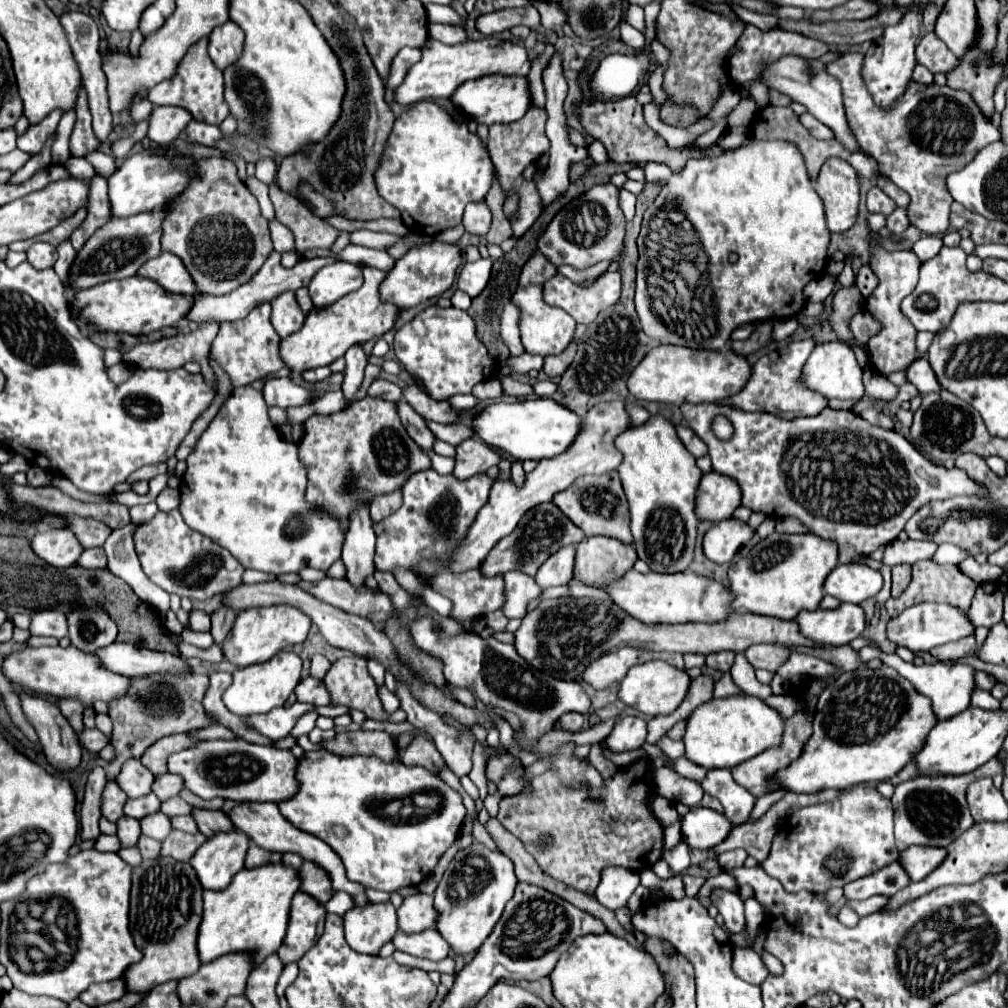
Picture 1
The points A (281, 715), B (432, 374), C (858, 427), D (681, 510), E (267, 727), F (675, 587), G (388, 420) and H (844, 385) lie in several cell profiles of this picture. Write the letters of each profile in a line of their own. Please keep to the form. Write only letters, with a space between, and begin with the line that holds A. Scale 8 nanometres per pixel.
A E
B
C
D
F
G
H

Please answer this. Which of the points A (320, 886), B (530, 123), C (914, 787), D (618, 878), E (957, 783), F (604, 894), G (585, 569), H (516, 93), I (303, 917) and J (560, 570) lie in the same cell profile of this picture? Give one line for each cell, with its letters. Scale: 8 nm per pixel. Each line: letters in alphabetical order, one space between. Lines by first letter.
A
B
C E
D F
G
H
I
J

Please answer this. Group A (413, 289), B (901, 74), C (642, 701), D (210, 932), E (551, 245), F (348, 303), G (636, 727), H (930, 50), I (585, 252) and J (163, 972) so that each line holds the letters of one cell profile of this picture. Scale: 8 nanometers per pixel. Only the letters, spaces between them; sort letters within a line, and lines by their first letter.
A
B
C
D
E I
F
G
H
J

